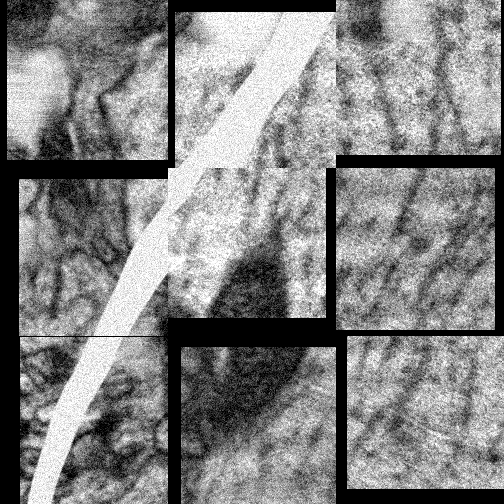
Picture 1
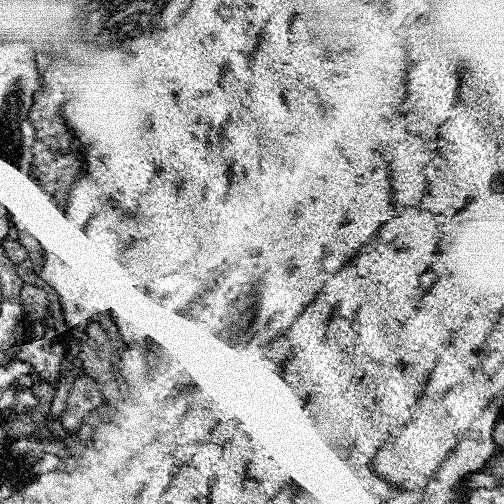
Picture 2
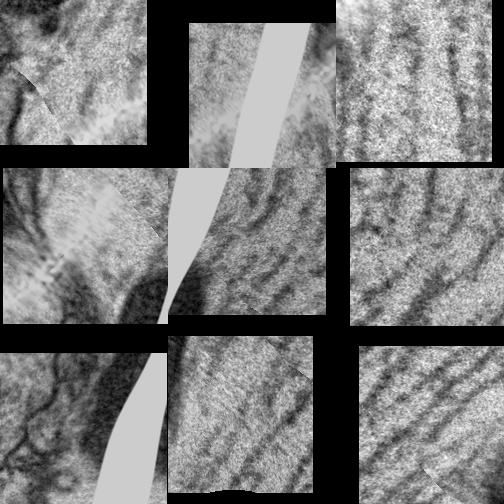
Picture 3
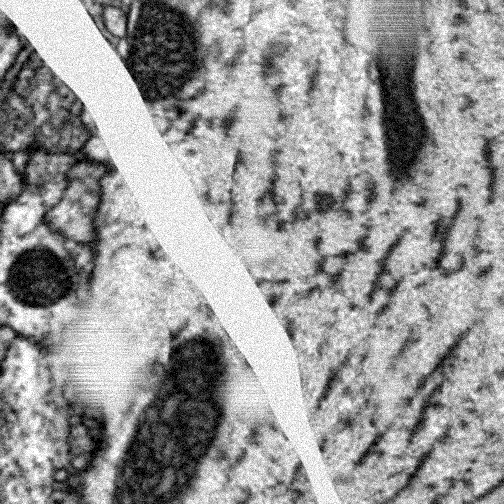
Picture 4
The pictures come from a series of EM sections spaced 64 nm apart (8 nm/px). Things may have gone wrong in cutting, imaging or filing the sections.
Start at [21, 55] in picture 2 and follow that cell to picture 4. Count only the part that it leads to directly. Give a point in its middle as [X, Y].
[30, 286]

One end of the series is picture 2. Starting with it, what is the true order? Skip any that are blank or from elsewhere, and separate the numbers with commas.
2, 1, 3, 4

